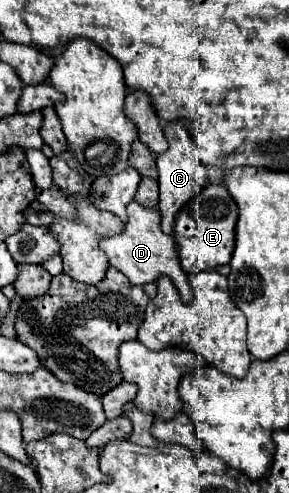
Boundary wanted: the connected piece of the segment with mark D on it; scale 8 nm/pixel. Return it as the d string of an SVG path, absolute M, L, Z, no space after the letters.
M131 202L127 206L127 214L129 214L129 222L125 224L125 232L119 236L105 238L101 242L101 248L105 250L111 266L115 266L119 272L123 272L131 284L149 284L149 282L159 280L161 276L167 276L179 290L181 300L191 302L193 288L191 288L189 276L179 266L179 256L177 256L173 236L167 236L161 230L159 212L155 208L145 208L137 202Z

